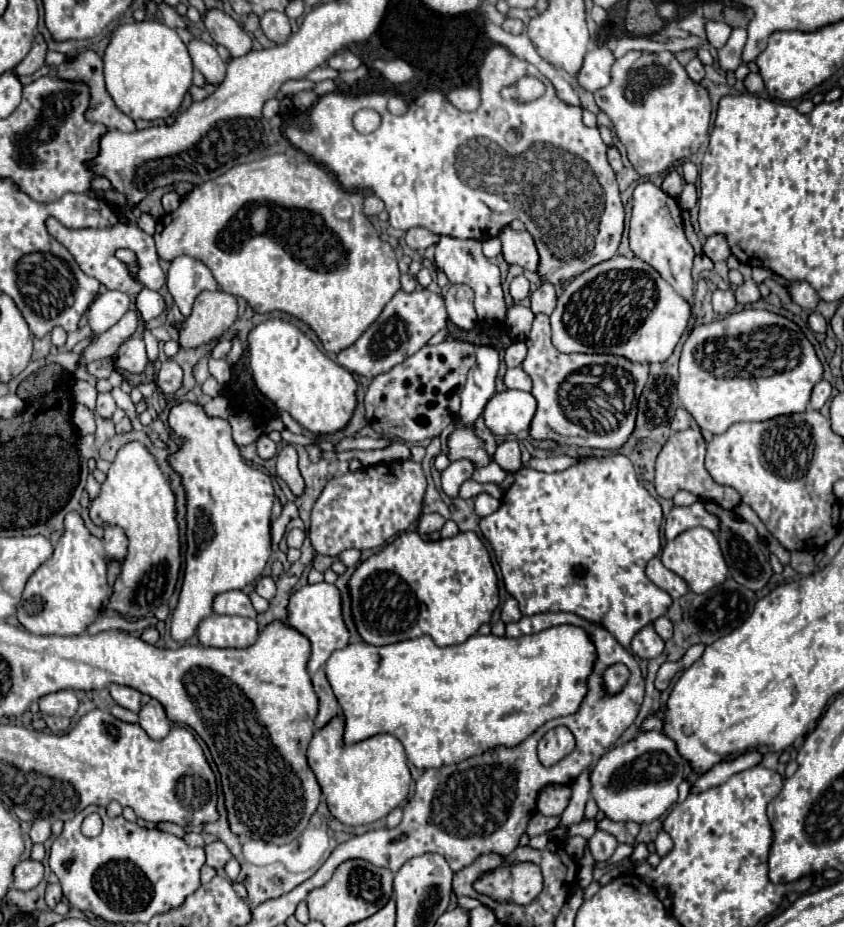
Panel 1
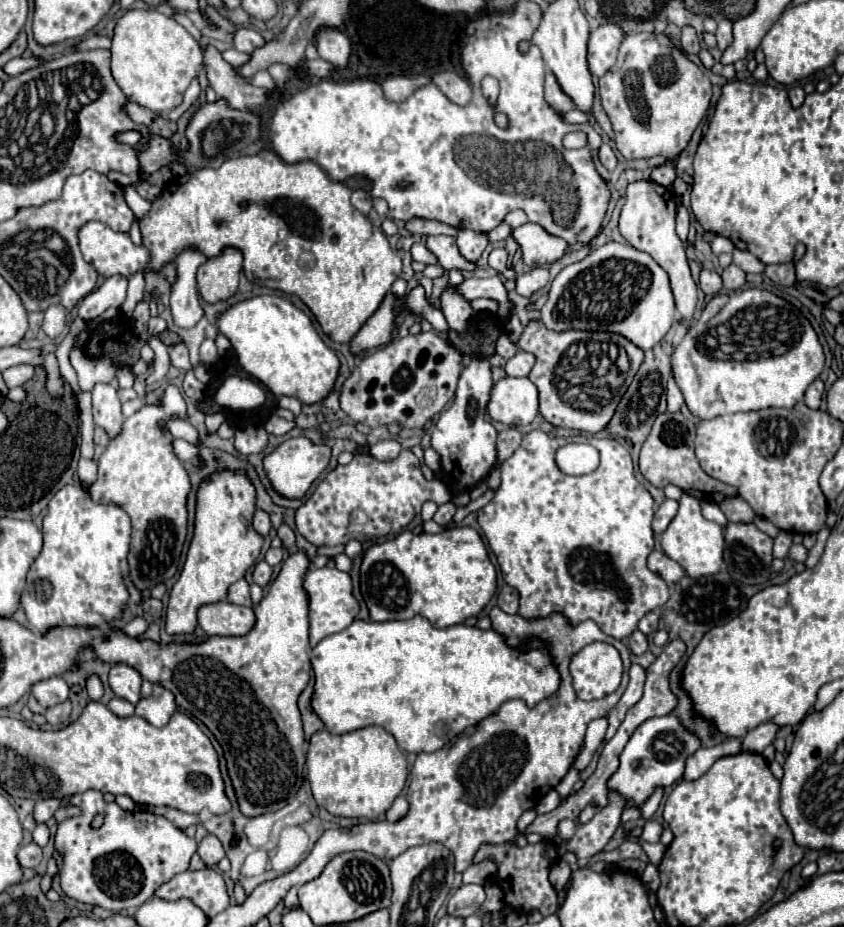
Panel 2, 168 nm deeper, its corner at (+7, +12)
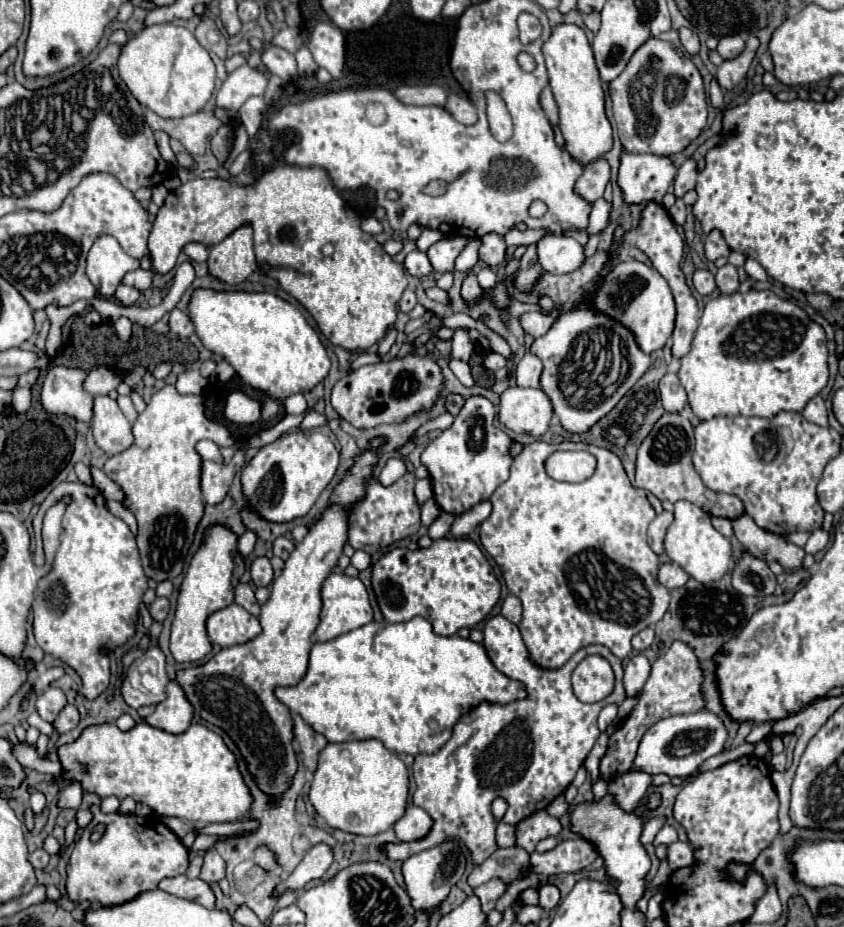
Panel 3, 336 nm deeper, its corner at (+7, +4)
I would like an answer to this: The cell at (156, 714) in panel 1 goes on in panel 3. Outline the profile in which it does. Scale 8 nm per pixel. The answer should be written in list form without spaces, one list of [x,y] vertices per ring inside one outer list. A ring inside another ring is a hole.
[[[175,681],[167,683],[167,699],[157,705],[157,709],[145,717],[145,723],[163,729],[167,733],[183,733],[193,719],[191,703],[183,697],[183,689]]]

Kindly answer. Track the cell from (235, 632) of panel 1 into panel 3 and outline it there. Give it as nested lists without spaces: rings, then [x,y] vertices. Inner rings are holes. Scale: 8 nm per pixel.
[[[229,605],[209,615],[207,619],[207,635],[211,643],[219,647],[231,647],[239,643],[247,643],[261,633],[259,619],[249,615],[239,605]]]

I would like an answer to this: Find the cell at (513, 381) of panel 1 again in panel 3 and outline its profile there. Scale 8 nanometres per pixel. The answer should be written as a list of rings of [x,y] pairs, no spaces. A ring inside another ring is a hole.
[[[527,351],[519,365],[515,367],[515,381],[519,387],[539,387],[539,375],[543,371],[543,363]]]

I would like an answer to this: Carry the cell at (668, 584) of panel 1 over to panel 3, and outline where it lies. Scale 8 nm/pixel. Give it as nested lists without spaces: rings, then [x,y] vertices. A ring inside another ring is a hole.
[[[663,563],[659,567],[659,573],[657,573],[657,579],[667,587],[667,589],[677,589],[679,585],[685,585],[689,575],[675,563]]]

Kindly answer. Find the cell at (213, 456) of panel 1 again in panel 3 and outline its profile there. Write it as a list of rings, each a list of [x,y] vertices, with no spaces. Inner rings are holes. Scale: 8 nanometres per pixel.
[[[213,523],[205,529],[205,537],[193,555],[187,575],[177,595],[177,609],[171,625],[171,653],[179,663],[197,661],[211,651],[211,641],[205,631],[205,621],[213,611],[233,603],[235,587],[245,573],[245,559],[237,549],[239,537],[223,523]]]

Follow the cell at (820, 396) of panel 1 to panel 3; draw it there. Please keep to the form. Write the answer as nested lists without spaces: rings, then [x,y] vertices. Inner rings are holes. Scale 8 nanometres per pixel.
[[[815,395],[807,407],[803,409],[803,417],[807,417],[807,421],[817,423],[817,425],[827,425],[827,409],[825,409],[825,401],[821,399],[821,395]]]

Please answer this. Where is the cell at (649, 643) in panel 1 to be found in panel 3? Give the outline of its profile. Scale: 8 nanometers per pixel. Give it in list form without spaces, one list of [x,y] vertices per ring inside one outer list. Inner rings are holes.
[[[637,653],[629,659],[629,663],[625,665],[625,677],[623,677],[623,685],[627,695],[639,695],[647,677],[649,677],[649,667],[651,663],[647,661],[647,657],[643,653]]]

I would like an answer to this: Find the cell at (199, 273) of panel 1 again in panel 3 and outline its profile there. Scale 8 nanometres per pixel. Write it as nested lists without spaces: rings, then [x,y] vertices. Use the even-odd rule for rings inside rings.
[[[179,309],[171,311],[169,327],[171,327],[171,333],[175,333],[179,337],[191,337],[195,333],[195,325],[193,325],[191,317],[185,311],[179,311]]]

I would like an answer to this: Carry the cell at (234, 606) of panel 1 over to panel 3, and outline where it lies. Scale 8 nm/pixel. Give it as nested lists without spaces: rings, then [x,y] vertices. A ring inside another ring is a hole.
[[[241,583],[237,589],[235,589],[235,603],[241,605],[243,609],[247,609],[251,615],[259,615],[259,603],[255,601],[255,595],[253,595],[253,589],[251,585],[247,583]]]

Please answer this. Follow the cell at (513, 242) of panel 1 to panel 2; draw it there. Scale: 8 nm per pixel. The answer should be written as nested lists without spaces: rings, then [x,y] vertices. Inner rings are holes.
[[[525,223],[521,227],[515,227],[513,237],[521,245],[523,261],[529,267],[551,265],[559,261],[569,247],[567,241],[547,233],[541,225],[535,225],[535,223]]]

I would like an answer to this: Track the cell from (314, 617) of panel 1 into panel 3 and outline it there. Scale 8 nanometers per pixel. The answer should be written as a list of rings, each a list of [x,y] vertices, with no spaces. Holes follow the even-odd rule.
[[[335,571],[325,579],[325,583],[321,587],[321,599],[323,599],[323,607],[321,607],[319,625],[313,633],[315,641],[331,641],[331,639],[335,639],[343,633],[349,633],[349,631],[353,631],[353,629],[357,629],[357,627],[361,627],[373,619],[369,595],[367,595],[367,589],[361,583],[361,579],[347,577],[341,571]]]

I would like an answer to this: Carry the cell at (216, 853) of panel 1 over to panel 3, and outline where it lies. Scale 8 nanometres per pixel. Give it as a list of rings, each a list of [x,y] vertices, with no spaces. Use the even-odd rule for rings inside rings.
[[[207,849],[205,863],[203,863],[199,877],[207,883],[213,883],[213,881],[219,881],[225,877],[225,861],[219,857],[219,853],[215,849]]]

